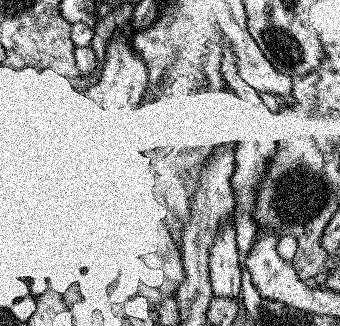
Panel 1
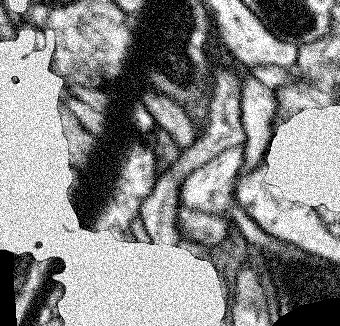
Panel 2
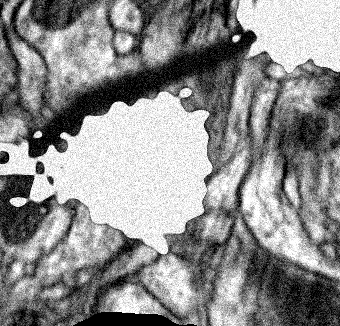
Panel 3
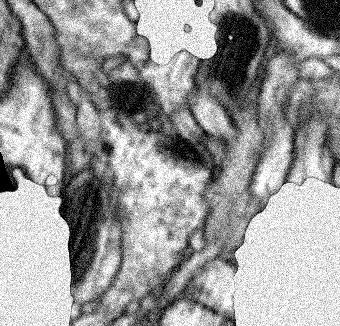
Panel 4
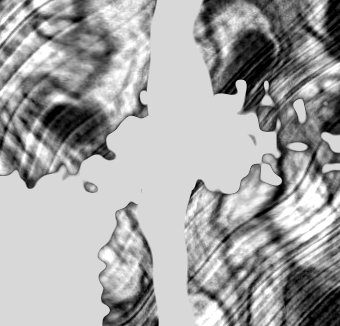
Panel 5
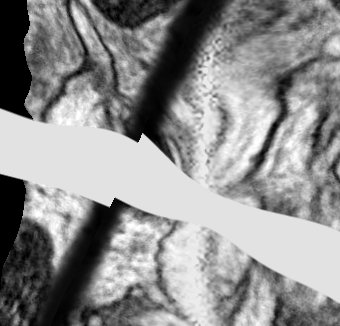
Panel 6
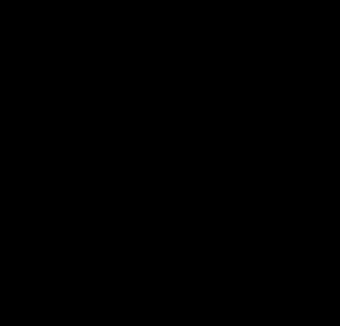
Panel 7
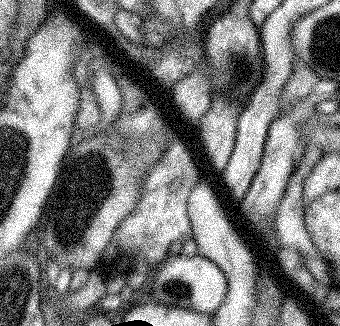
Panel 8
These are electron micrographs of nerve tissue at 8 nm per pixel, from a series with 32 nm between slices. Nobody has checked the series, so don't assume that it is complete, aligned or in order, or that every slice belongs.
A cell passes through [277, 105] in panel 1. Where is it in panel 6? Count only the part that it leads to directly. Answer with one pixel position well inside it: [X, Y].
[336, 46]

